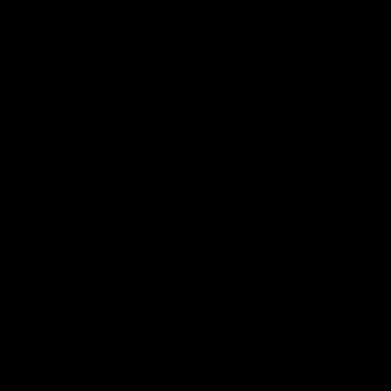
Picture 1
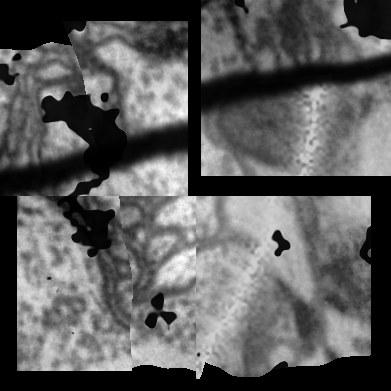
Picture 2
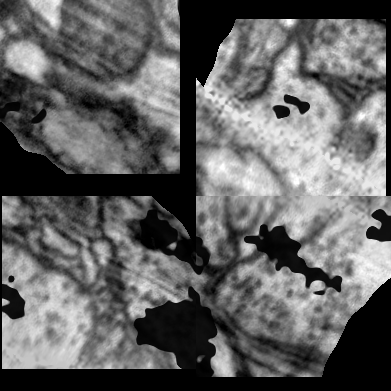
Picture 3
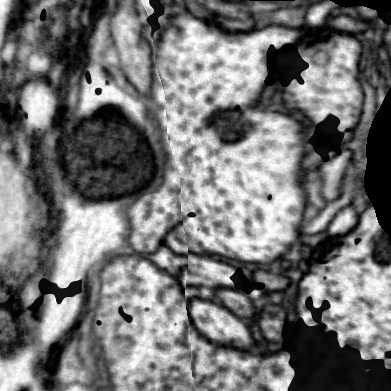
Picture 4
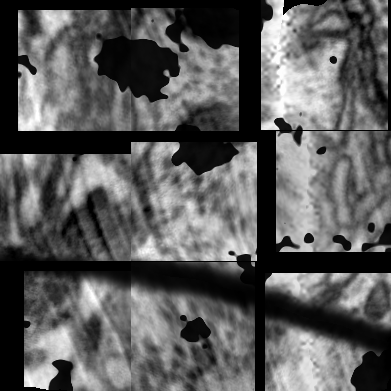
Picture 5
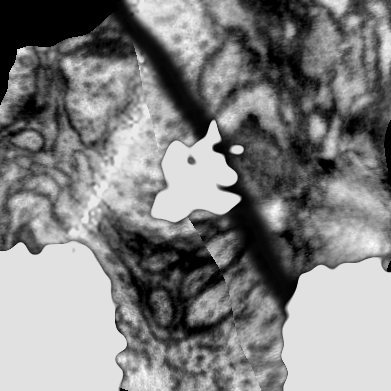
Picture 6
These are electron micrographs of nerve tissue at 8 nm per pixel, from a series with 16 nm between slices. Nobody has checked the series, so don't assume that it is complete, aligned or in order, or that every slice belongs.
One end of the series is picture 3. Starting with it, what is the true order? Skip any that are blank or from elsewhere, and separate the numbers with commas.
3, 4, 2, 5, 6

